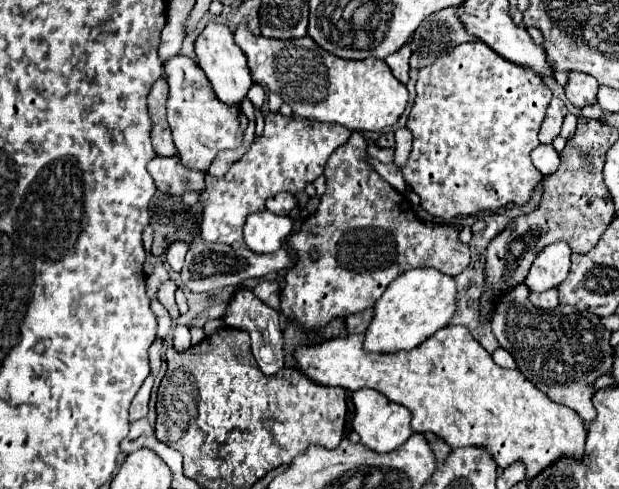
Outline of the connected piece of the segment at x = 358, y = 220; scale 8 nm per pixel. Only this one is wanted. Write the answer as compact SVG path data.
M353 131L349 141L333 151L325 165L327 191L319 199L317 209L303 221L301 229L289 237L287 247L295 257L295 265L291 265L285 275L281 311L289 321L295 321L303 329L317 331L335 317L347 317L373 307L387 285L409 269L433 267L455 277L469 265L469 247L459 243L459 231L449 225L425 225L419 221L411 203L377 175L377 171L365 161L365 155L367 141L361 133Z

